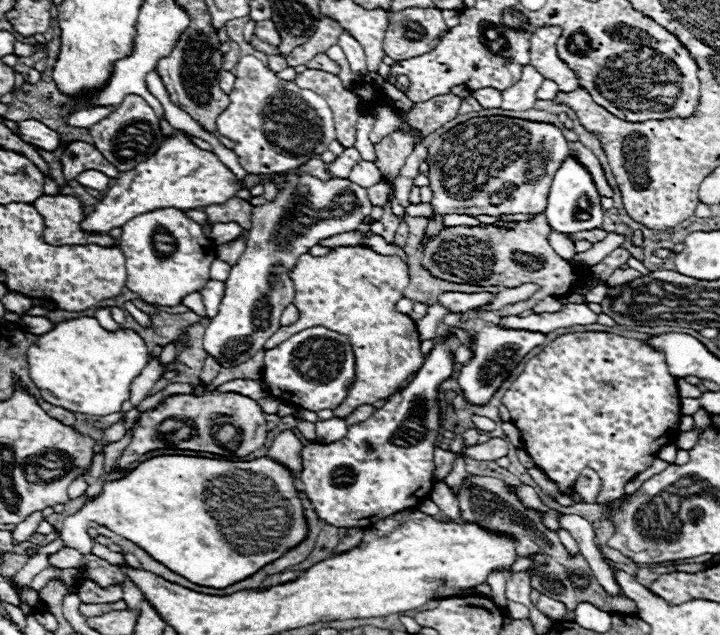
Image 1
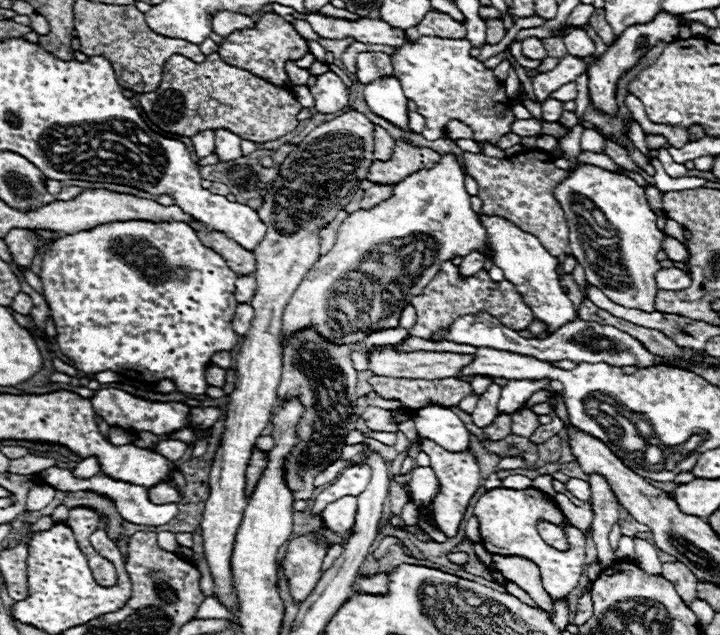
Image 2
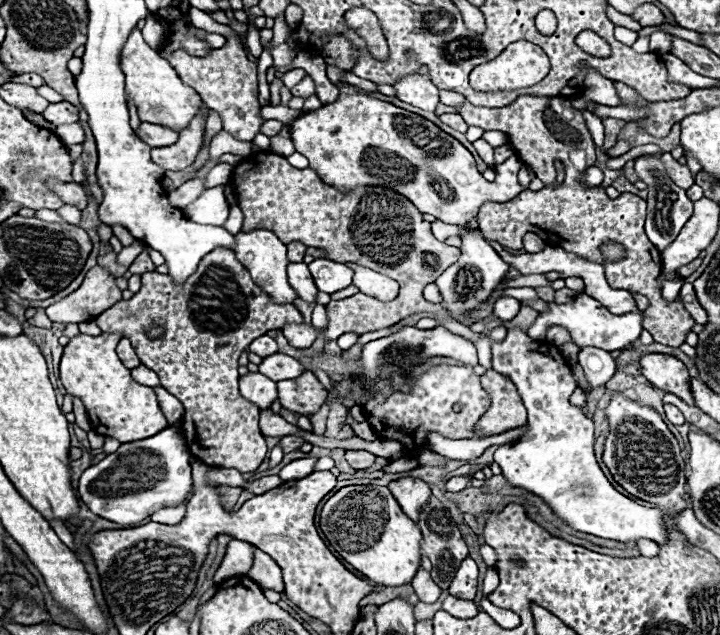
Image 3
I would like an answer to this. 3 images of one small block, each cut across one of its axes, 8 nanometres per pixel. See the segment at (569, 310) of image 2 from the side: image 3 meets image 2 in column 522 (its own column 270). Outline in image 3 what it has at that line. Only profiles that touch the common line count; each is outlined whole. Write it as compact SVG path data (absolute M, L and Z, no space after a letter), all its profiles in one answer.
M254 230L254 232L238 232L234 236L236 246L232 248L238 262L242 262L242 266L246 266L246 270L250 272L250 276L254 278L254 282L258 282L258 286L262 286L262 290L266 290L266 294L270 294L270 298L274 298L274 302L294 302L298 298L298 294L294 292L294 288L288 282L286 276L286 246L276 238L274 232L270 230Z

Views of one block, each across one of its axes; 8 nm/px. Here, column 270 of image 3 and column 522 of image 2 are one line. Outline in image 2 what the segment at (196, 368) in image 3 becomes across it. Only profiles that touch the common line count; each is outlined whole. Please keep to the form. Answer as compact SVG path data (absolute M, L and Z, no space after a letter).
M444 262L444 266L440 266L440 272L422 290L422 294L412 298L412 306L416 308L418 318L416 318L416 324L410 328L410 334L424 340L432 340L432 334L438 332L438 328L448 328L458 316L476 314L476 312L488 312L494 318L498 318L504 326L516 332L526 330L526 326L534 320L532 310L528 310L528 306L522 302L520 294L508 280L492 282L486 270L480 270L472 278L460 280L458 270L452 262Z

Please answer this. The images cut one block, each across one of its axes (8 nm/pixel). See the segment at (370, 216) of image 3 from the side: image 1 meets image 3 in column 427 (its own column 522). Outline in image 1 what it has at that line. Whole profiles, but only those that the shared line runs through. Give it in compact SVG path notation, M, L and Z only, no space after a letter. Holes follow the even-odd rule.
M534 214L528 222L516 222L514 228L498 228L498 226L452 226L442 228L424 250L422 264L436 276L448 282L464 282L474 286L502 286L516 288L522 284L536 284L538 292L529 299L508 304L498 310L500 317L518 316L525 310L532 310L546 296L572 294L572 290L580 284L588 272L576 268L560 258L552 246L546 242L552 228L548 226L546 214ZM518 228L532 230L518 230ZM556 292L556 294L554 294Z

